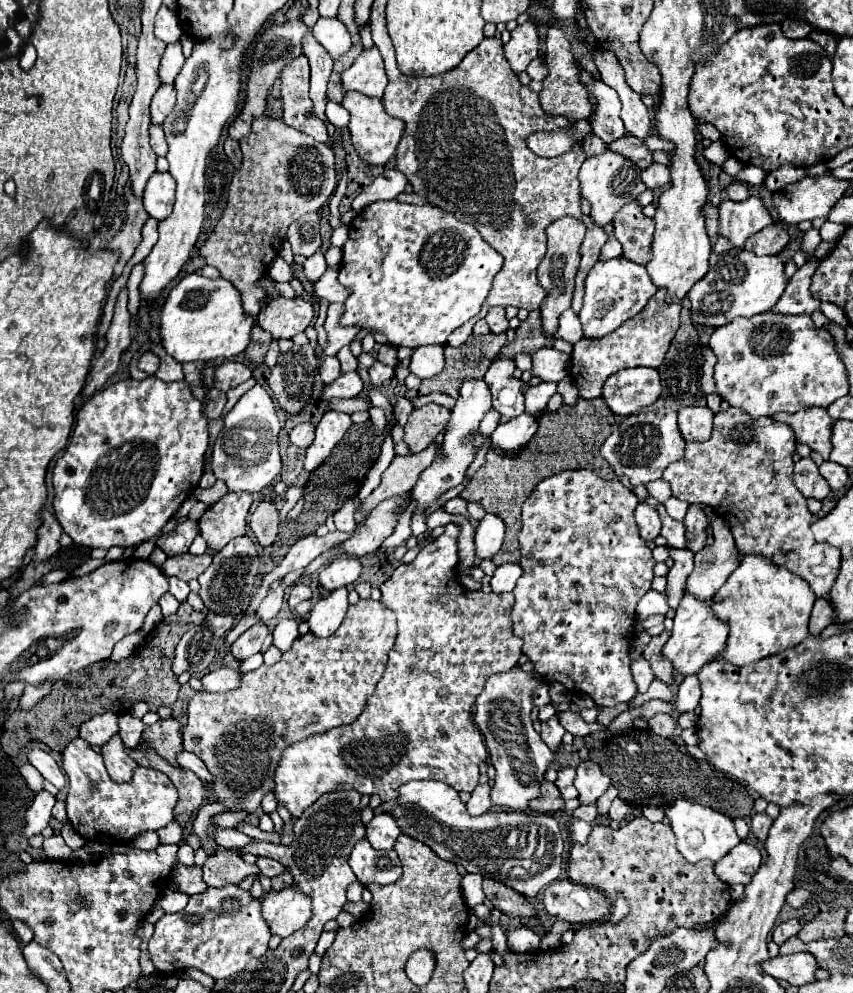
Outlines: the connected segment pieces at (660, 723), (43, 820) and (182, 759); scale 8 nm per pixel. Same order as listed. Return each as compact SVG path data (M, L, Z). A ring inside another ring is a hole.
M654 714L654 716L648 720L648 724L650 724L650 730L652 730L654 734L666 736L666 738L672 736L674 730L676 730L676 718L670 716L670 714Z
M44 790L44 792L36 794L32 806L26 812L26 826L24 826L24 836L26 838L40 834L48 826L48 822L52 818L54 804L56 804L56 798L50 792Z
M180 752L178 754L178 764L182 766L182 768L188 768L188 770L192 770L198 778L202 778L202 782L214 782L214 776L208 772L208 768L206 768L206 764L196 756L196 754L190 754L190 752Z

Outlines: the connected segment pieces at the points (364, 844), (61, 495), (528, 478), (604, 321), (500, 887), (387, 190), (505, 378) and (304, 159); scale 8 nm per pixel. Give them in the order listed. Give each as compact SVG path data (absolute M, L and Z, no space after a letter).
M364 838L360 840L350 858L350 868L362 884L394 884L402 876L402 862L394 850L376 850Z
M148 376L144 380L120 380L100 392L96 392L76 414L76 426L70 438L70 444L66 448L66 452L56 460L54 466L54 514L62 526L62 530L74 540L74 544L78 546L86 546L86 548L112 548L112 546L120 546L120 548L128 548L128 546L138 546L140 542L146 542L150 538L160 536L162 526L174 516L174 512L180 508L180 504L198 488L198 480L202 476L204 470L204 452L208 448L208 418L202 414L202 404L192 396L190 386L180 380L180 382L164 382L156 376Z
M580 398L576 406L562 406L556 414L540 414L538 416L538 432L536 436L512 458L502 458L498 452L488 450L486 460L480 470L472 476L468 488L460 494L466 502L478 502L486 512L496 514L504 520L506 536L502 550L492 558L496 566L504 562L518 562L520 552L518 552L518 532L520 532L520 506L524 504L524 498L532 494L532 490L544 480L550 478L552 474L560 470L572 470L572 468L588 468L596 474L600 474L604 480L614 480L616 474L612 474L612 468L600 458L600 446L612 432L612 428L607 428L606 422L610 424L620 424L622 416L615 415L611 411L606 413L608 406L602 398L596 400L584 400Z
M626 258L598 262L586 278L584 308L578 314L584 336L586 338L602 338L602 336L614 332L622 322L636 316L646 306L646 302L656 294L656 290L658 288L652 284L646 268L636 262L630 262Z
M484 876L482 888L484 888L486 898L494 904L494 908L506 916L532 918L536 914L532 904L522 894L516 894L516 890L510 890L508 886L504 886L504 884L488 878L488 876Z
M386 170L382 172L378 178L374 178L374 182L370 186L366 186L352 202L352 208L356 212L360 212L364 208L364 200L366 202L378 202L378 200L394 200L400 192L404 192L408 180L400 170Z
M498 356L492 366L488 368L484 380L490 386L494 408L504 416L520 416L524 414L524 394L522 394L522 382L512 376L516 364L514 358Z
M260 116L252 122L252 132L248 138L240 140L240 150L242 168L238 168L232 176L226 208L220 220L216 222L214 232L206 238L204 246L200 248L200 256L206 260L206 264L216 266L220 274L240 290L246 314L256 316L260 312L260 300L266 298L266 290L258 286L258 280L268 272L268 266L280 254L280 246L286 238L288 226L300 216L320 210L322 204L332 196L336 188L336 170L334 150L330 144L320 144L312 136L298 132L286 126L282 120L270 116Z

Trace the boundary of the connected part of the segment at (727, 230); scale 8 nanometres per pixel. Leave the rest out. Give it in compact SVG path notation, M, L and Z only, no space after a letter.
M750 196L744 202L724 200L720 204L720 234L726 236L734 248L742 248L746 238L772 224L772 216L760 196Z

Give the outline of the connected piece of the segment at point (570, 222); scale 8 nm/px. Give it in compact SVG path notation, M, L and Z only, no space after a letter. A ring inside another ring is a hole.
M568 216L552 222L546 228L548 252L538 266L538 280L540 280L542 288L546 290L546 298L540 306L540 312L542 312L542 324L544 324L548 344L552 344L552 340L554 340L554 332L556 332L560 312L570 308L570 300L572 300L572 292L574 292L574 278L576 278L576 272L578 272L578 264L580 264L580 246L582 246L582 240L584 240L584 232L586 232L586 226L580 220L568 218Z

